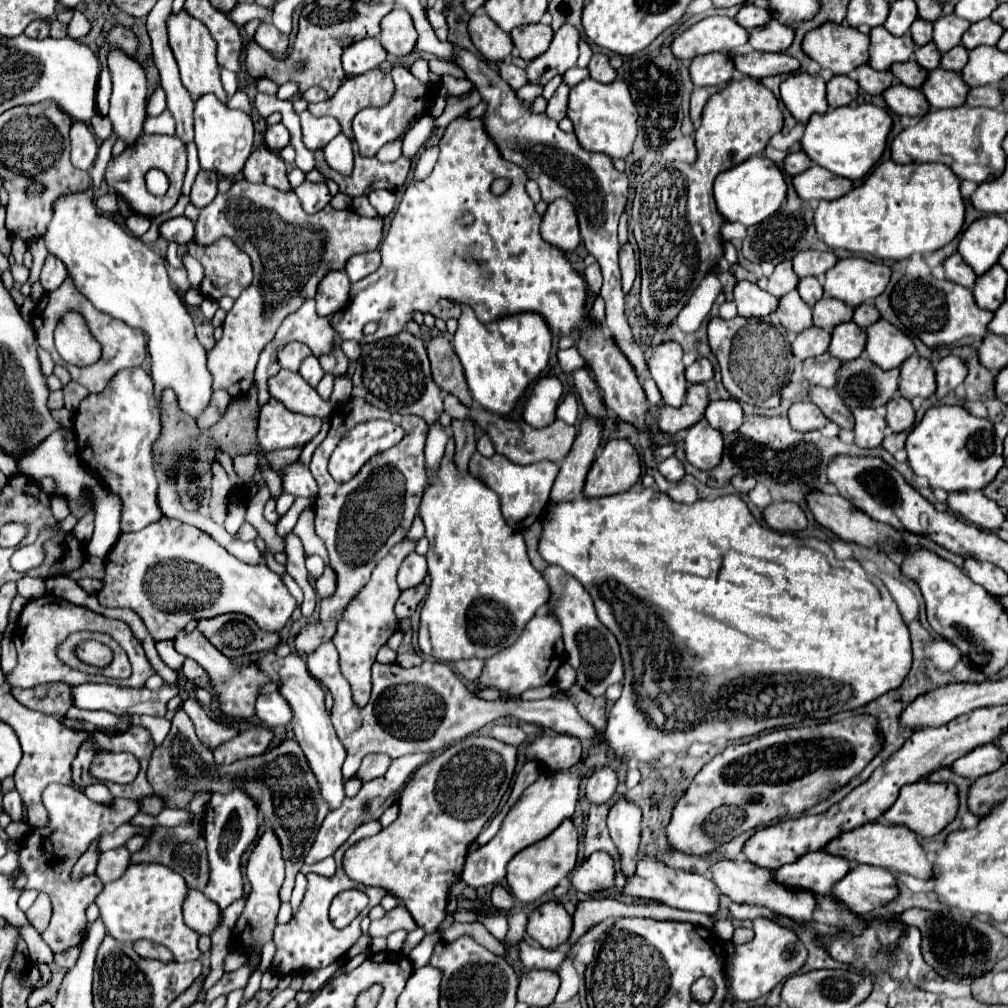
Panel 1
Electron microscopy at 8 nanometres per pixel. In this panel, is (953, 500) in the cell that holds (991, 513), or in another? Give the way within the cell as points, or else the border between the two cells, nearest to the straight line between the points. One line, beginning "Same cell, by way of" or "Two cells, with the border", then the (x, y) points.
Same cell, by way of (972, 506)

